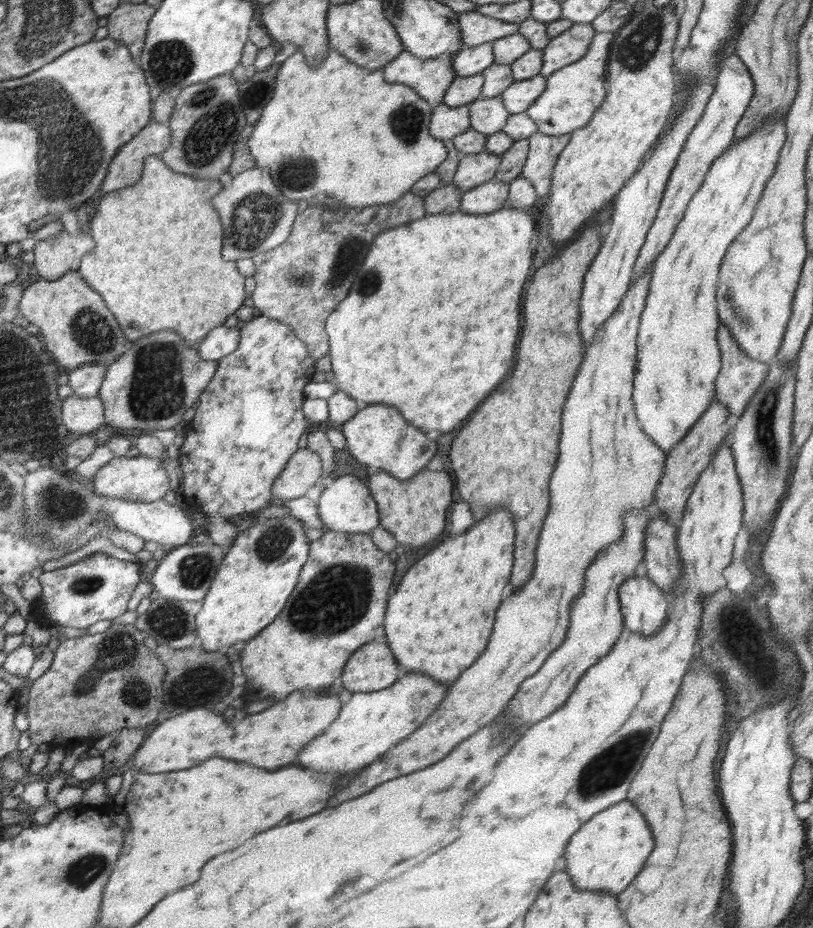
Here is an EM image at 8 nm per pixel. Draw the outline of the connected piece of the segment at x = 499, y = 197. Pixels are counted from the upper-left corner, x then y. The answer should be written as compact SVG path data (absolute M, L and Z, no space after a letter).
M494 178L463 193L459 211L470 214L486 214L504 208L509 196L509 183Z

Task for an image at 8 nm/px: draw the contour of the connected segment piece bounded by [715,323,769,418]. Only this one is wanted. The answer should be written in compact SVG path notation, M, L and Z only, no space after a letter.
M720 323L718 327L717 341L721 352L722 368L715 381L715 400L725 404L728 407L730 415L734 414L734 416L739 418L752 395L760 388L760 384L764 382L769 365L752 360L748 355L744 354L725 324Z

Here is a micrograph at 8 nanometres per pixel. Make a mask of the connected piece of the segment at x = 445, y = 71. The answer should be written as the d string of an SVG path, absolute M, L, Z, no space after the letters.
M402 50L402 56L385 64L382 71L384 79L390 84L410 85L423 99L442 103L445 92L456 79L452 65L450 54L440 54L424 61Z

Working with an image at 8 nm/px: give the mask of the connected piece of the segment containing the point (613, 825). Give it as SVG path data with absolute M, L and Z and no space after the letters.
M628 799L613 804L594 815L570 840L566 847L563 867L577 889L614 892L620 894L642 870L646 858L654 848L652 832L639 808Z

